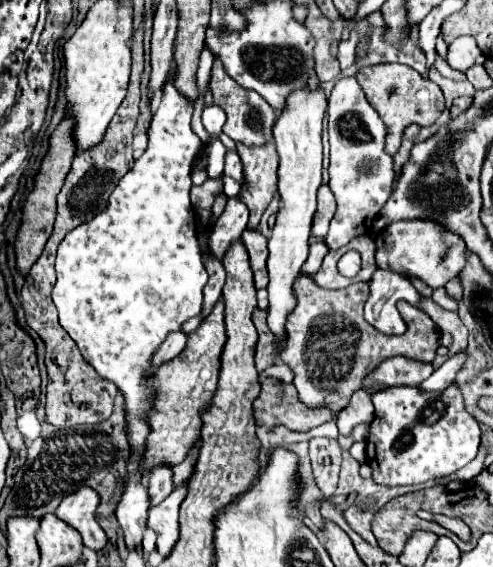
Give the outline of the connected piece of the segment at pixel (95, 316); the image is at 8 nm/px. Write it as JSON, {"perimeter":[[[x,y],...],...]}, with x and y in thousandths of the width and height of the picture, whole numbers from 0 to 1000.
{"perimeter":[[[341,141],[329,162],[329,180],[300,226],[304,250],[296,268],[239,321],[231,342],[223,346],[219,367],[170,399],[150,402],[118,434],[114,451],[118,494],[105,511],[105,529],[122,557],[122,575],[150,596],[170,635],[187,642],[207,667],[219,667],[239,681],[239,688],[252,695],[256,723],[264,727],[260,776],[268,787],[272,815],[264,818],[256,868],[235,896],[235,914],[243,921],[260,970],[276,970],[288,959],[300,914],[300,836],[288,832],[284,818],[300,769],[300,744],[292,741],[292,734],[312,713],[312,684],[308,667],[292,667],[292,656],[304,649],[304,631],[312,617],[337,600],[337,593],[349,582],[365,582],[369,568],[377,568],[381,561],[406,554],[410,511],[422,497],[422,483],[414,476],[402,437],[398,377],[385,360],[385,307],[394,282],[410,265],[406,243],[385,226],[389,198],[389,180],[353,155],[349,141]]]}

